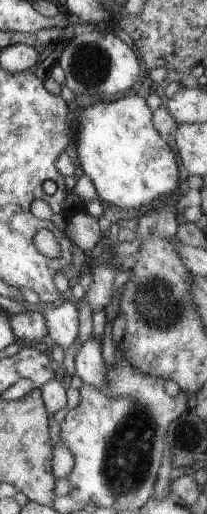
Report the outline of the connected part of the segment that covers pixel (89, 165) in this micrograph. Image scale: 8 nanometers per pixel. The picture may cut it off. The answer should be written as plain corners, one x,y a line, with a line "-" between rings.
129,95
115,101
97,101
79,110
78,127
74,138
79,164
89,176
101,202
123,210
151,208
153,200
171,196
177,190
179,167
175,154
158,133
152,121
152,111
147,101
139,95

